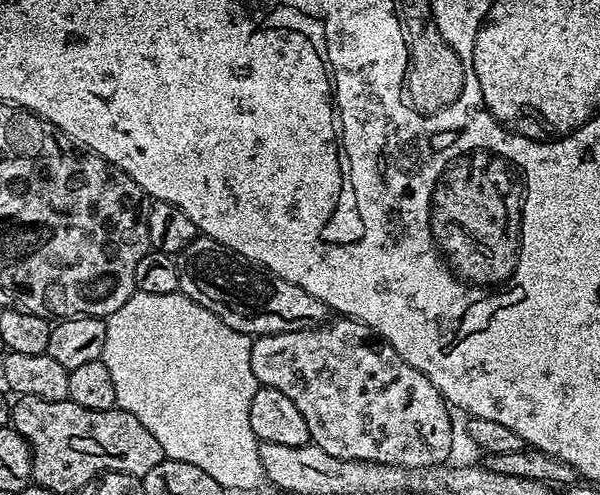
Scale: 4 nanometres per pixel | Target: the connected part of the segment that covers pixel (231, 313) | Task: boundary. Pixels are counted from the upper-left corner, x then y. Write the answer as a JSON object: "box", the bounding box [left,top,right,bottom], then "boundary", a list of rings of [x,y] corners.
{"box":[177,235,329,339],"boundary":[[[197,235],[177,255],[179,263],[179,292],[193,303],[213,311],[233,331],[246,333],[254,339],[289,331],[316,329],[328,320],[329,310],[321,299],[313,299],[309,291],[301,291],[297,283],[273,275],[261,265],[237,255],[217,239]]]}

